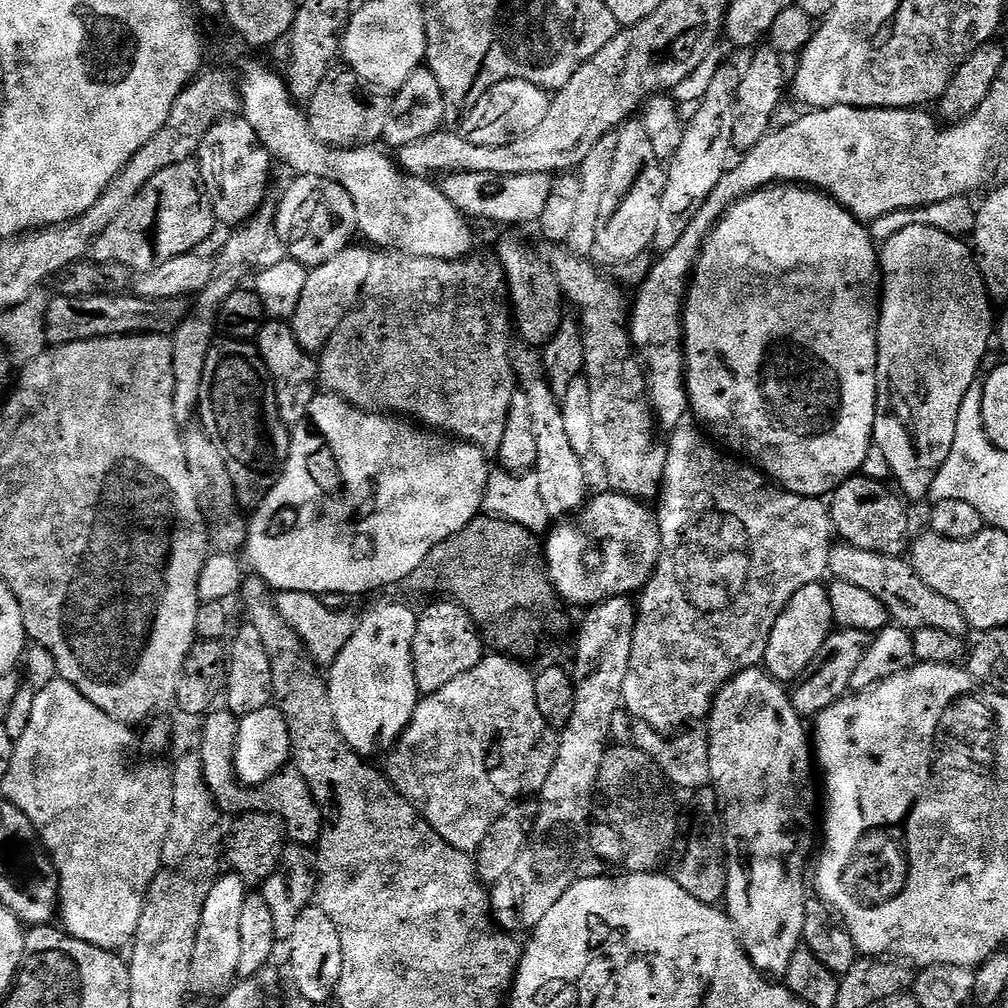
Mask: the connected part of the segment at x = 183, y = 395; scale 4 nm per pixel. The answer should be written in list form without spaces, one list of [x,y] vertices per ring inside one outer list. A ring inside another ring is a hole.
[[[265,201],[251,219],[231,231],[234,233],[229,236],[222,250],[222,260],[217,259],[213,263],[210,282],[196,293],[190,307],[184,313],[184,319],[175,325],[173,332],[176,333],[171,333],[174,354],[174,418],[181,426],[187,425],[187,420],[191,416],[193,418],[200,407],[200,387],[202,374],[206,371],[206,354],[212,348],[214,337],[217,335],[216,315],[221,315],[226,298],[243,285],[243,279],[249,274],[252,264],[261,256],[270,238],[272,239],[276,210],[277,205],[273,201]]]

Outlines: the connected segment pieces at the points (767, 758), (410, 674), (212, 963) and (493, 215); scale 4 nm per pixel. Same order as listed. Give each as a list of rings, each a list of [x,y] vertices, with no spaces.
[[[763,667],[746,668],[736,673],[732,680],[734,690],[721,690],[716,696],[716,703],[712,705],[712,711],[706,720],[706,729],[709,742],[709,770],[711,783],[718,789],[722,801],[724,814],[724,833],[726,834],[726,846],[728,847],[728,894],[726,897],[726,911],[732,921],[744,951],[747,952],[752,964],[765,974],[780,978],[787,973],[790,966],[790,958],[802,946],[803,920],[806,918],[804,874],[808,860],[808,843],[812,840],[812,831],[818,828],[818,804],[816,808],[816,796],[818,800],[818,788],[812,785],[812,772],[814,776],[814,748],[810,743],[810,732],[804,729],[805,717],[800,716],[795,709],[789,689],[781,681],[768,675]]]
[[[404,604],[374,605],[365,616],[359,617],[354,634],[346,642],[342,654],[338,654],[327,673],[330,707],[334,710],[338,730],[344,741],[365,758],[372,758],[375,752],[387,753],[412,721],[418,703],[412,661],[417,619],[417,609],[407,608]]]
[[[237,872],[223,873],[217,877],[203,907],[198,938],[190,964],[188,989],[193,995],[219,997],[235,983],[238,963],[241,961],[241,922],[243,903],[248,893],[248,884]]]
[[[450,172],[443,177],[446,198],[465,217],[485,216],[488,220],[539,221],[550,196],[553,177],[547,172],[520,174],[490,174],[489,172]]]

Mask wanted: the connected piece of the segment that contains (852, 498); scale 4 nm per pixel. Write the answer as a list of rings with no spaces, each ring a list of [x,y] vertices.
[[[857,474],[852,479],[845,480],[835,492],[831,493],[830,511],[835,535],[845,543],[864,550],[889,554],[903,553],[904,543],[906,543],[905,548],[909,543],[905,501],[895,491],[892,493],[882,481],[871,480],[864,475]]]

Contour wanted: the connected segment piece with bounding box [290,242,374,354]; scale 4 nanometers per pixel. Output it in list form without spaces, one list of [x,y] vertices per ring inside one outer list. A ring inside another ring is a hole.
[[[353,243],[338,254],[334,254],[334,258],[315,265],[308,273],[305,290],[290,317],[292,329],[307,352],[313,354],[323,352],[334,330],[338,330],[340,323],[360,299],[360,290],[366,282],[366,274],[370,274],[374,252],[371,247],[359,243]]]

